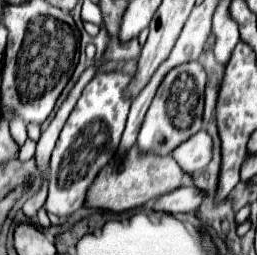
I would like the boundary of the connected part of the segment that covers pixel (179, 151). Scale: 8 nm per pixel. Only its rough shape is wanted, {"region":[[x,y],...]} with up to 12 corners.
{"region":[[199,130],[171,156],[189,174],[211,160],[211,136]]}

